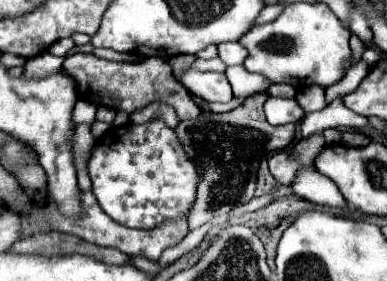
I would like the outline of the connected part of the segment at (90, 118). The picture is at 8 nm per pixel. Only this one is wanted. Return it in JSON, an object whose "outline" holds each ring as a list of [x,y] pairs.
{"outline":[[[78,100],[76,106],[74,106],[74,114],[72,114],[72,122],[74,126],[80,126],[80,124],[86,124],[86,126],[94,126],[96,122],[96,106],[92,102],[86,102],[86,100]]]}

